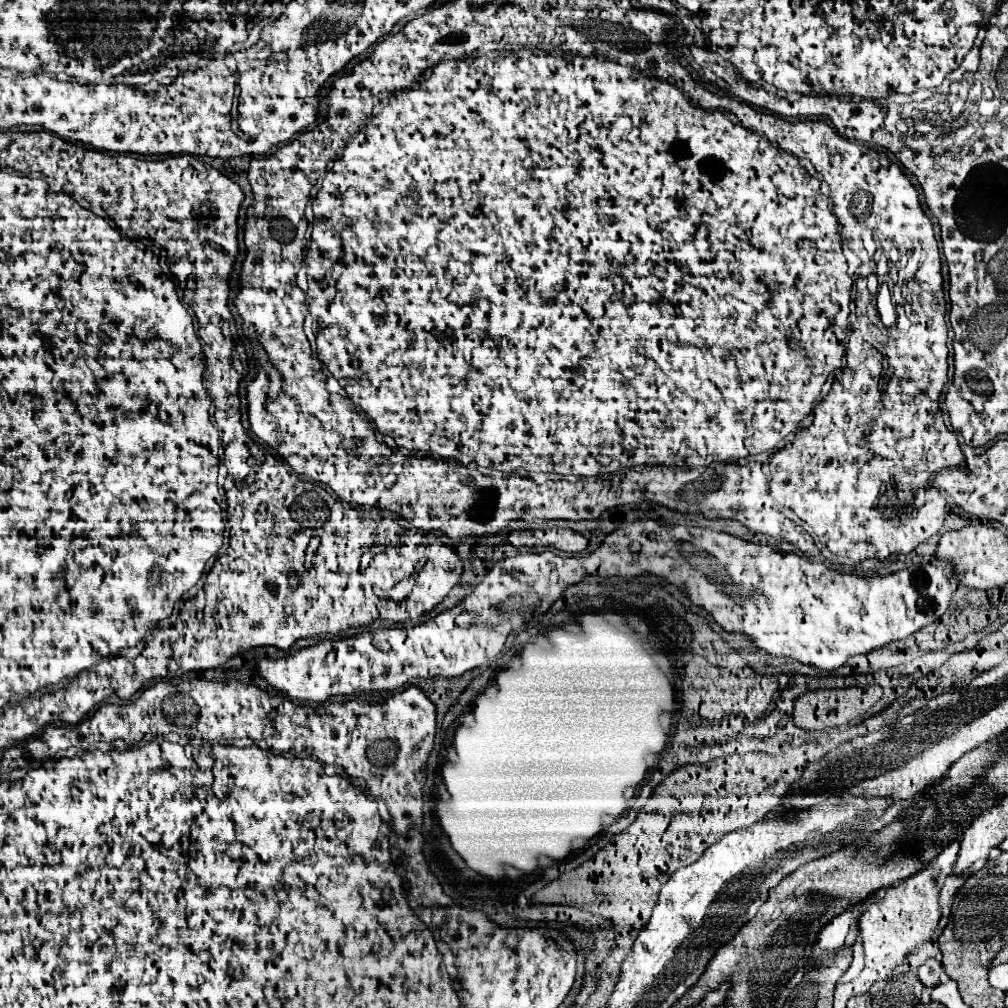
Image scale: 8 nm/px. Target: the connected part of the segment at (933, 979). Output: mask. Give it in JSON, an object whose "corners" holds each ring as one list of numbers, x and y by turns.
{"corners":[[928,959,924,965,918,967,918,979,922,981,924,987,936,987,940,983,940,977,944,975,944,967,936,959]]}

